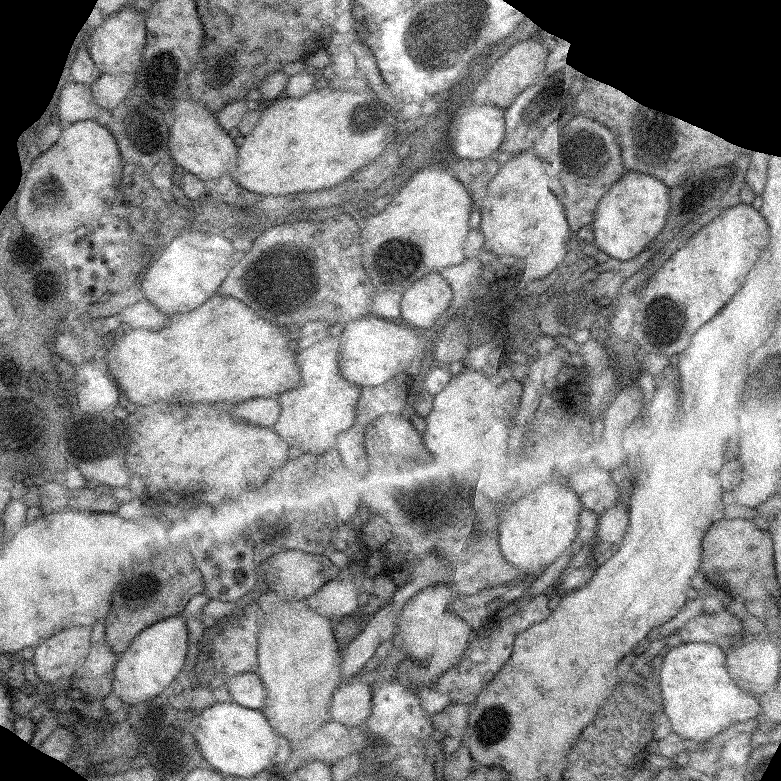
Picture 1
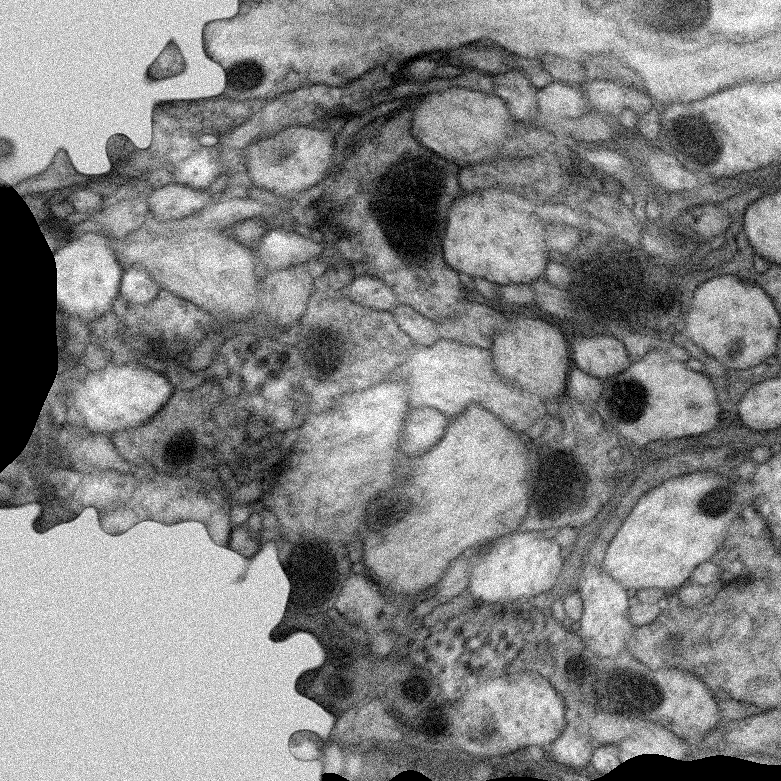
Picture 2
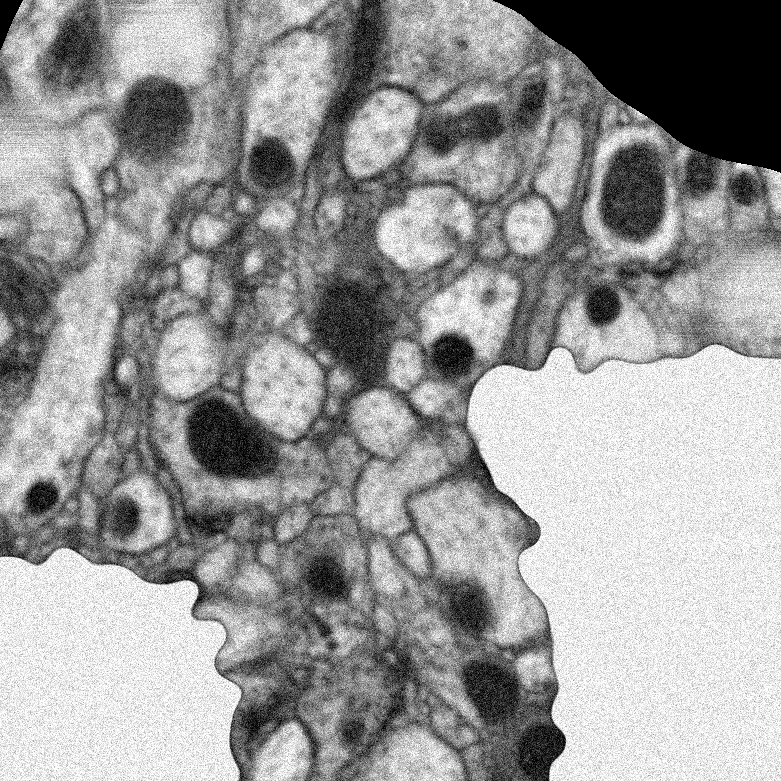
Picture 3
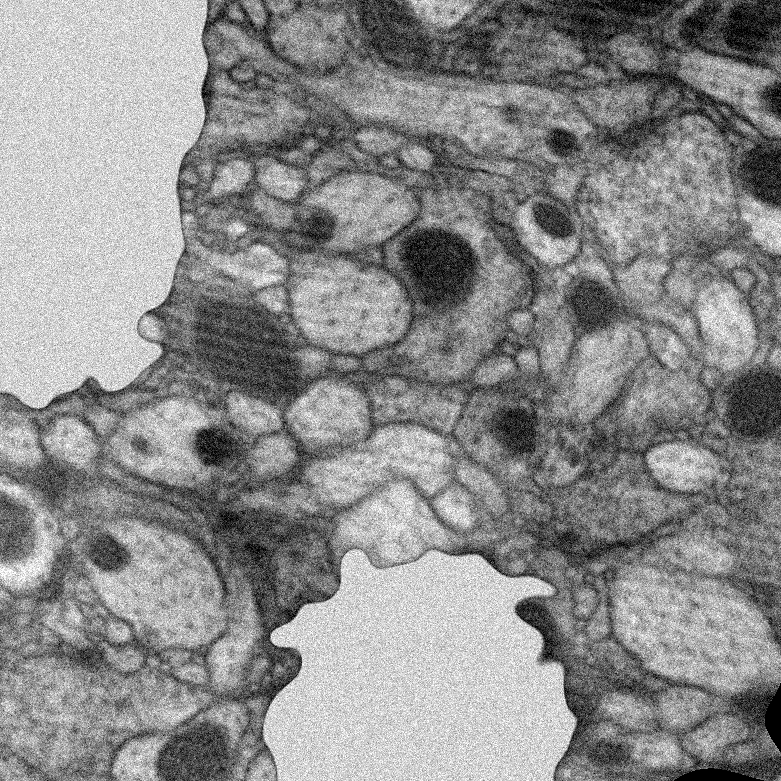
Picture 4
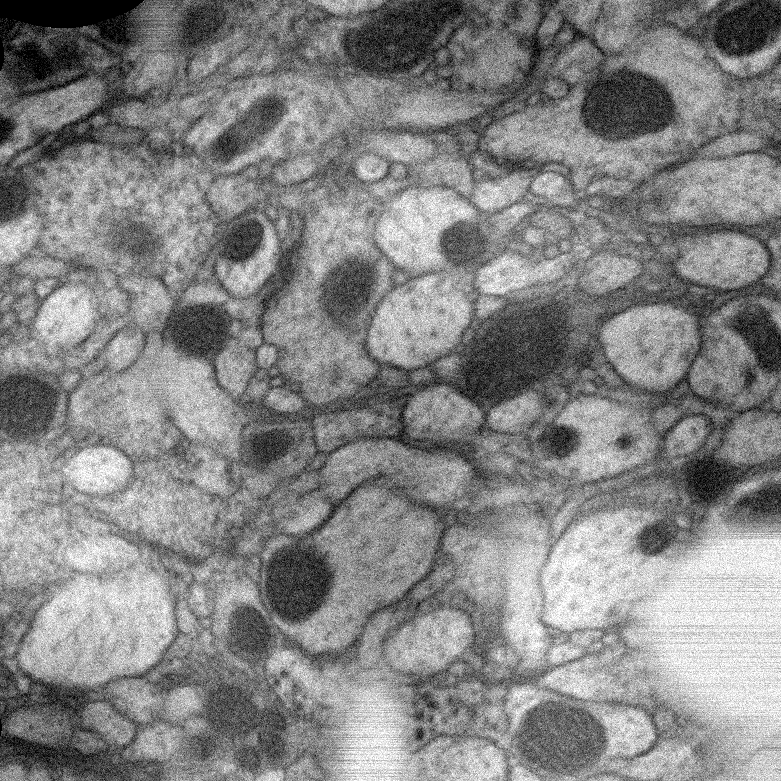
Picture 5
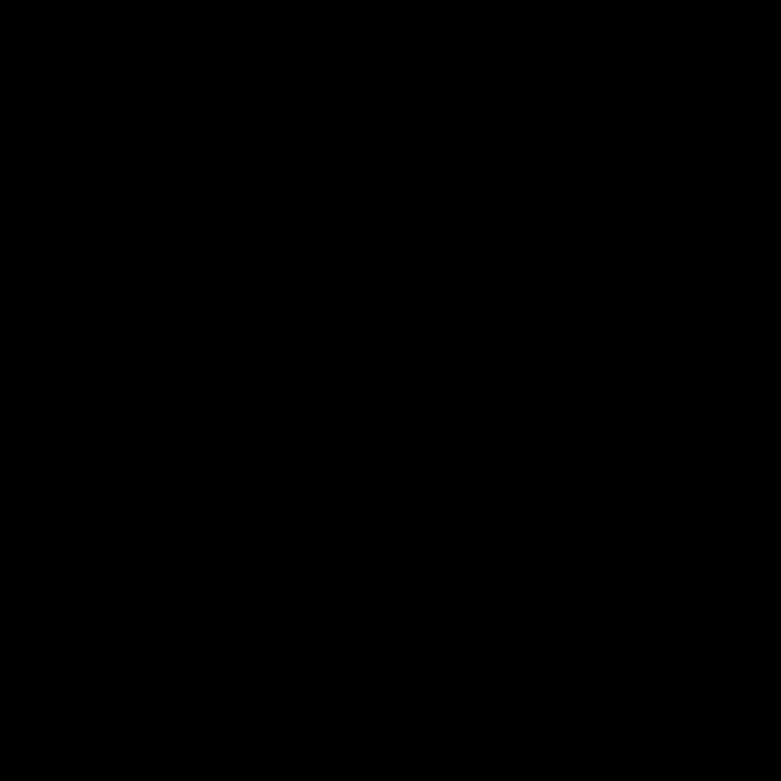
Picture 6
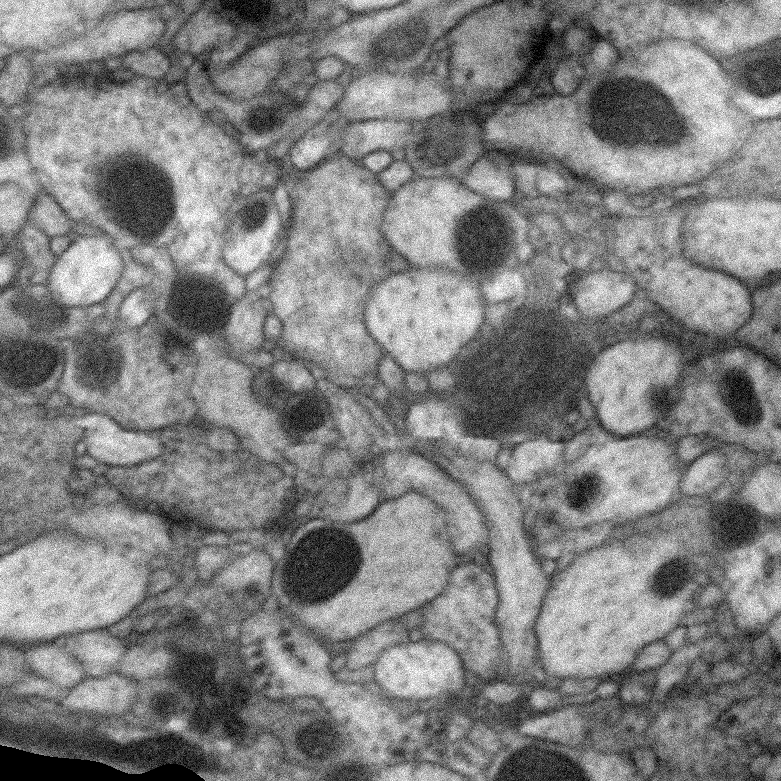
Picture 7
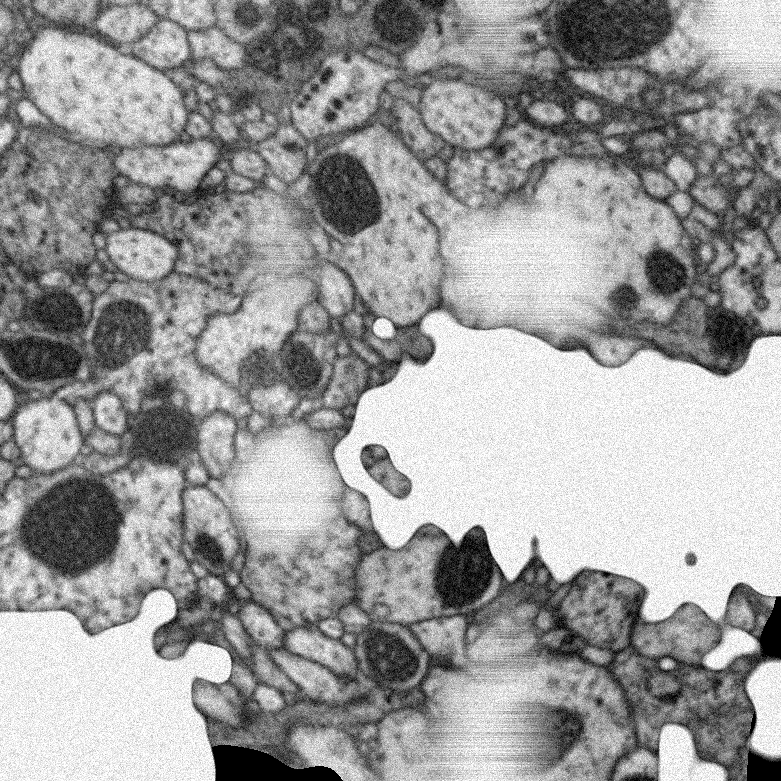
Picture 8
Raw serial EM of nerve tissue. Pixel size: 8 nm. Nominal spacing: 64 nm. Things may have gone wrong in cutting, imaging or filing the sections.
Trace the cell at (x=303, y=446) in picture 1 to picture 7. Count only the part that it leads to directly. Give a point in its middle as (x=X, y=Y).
(x=466, y=527)

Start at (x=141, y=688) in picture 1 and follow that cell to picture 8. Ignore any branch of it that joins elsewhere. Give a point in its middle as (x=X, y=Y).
(x=141, y=253)

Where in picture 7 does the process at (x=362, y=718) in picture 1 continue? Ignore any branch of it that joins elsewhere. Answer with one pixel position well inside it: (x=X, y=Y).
(x=164, y=272)

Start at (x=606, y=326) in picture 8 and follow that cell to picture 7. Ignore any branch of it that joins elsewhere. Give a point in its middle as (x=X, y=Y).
(x=581, y=541)

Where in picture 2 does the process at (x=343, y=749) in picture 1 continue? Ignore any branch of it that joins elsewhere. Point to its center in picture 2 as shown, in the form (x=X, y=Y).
(x=119, y=219)

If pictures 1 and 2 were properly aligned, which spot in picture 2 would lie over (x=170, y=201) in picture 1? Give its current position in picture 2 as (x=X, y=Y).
(x=549, y=617)

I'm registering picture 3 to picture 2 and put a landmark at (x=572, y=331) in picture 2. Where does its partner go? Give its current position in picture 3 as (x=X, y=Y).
(x=374, y=376)

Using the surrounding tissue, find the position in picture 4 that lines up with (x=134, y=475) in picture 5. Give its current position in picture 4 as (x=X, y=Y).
(x=640, y=470)

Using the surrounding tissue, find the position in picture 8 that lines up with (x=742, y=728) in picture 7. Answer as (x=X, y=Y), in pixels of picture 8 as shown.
(x=764, y=128)

